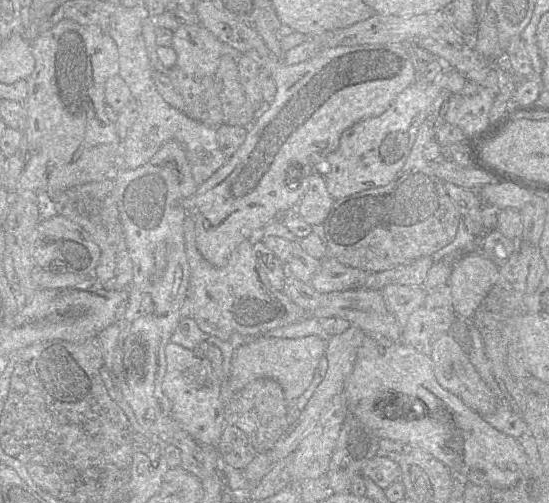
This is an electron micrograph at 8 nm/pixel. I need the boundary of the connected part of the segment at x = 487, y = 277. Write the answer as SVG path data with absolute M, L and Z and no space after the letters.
M478 250L464 255L455 264L449 278L449 285L451 287L452 308L457 316L464 319L473 317L481 302L497 282L500 267Z

